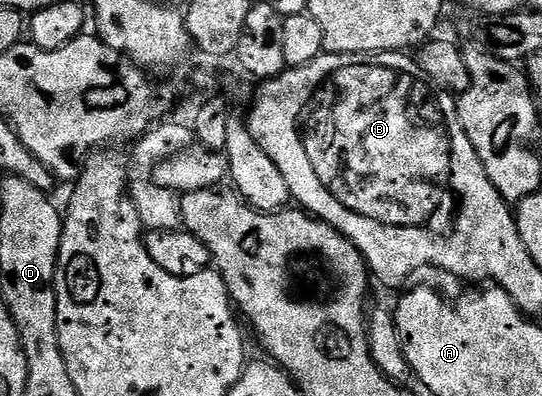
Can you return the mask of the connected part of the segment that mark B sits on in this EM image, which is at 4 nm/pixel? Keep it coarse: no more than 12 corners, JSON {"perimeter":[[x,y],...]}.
{"perimeter":[[367,64],[317,88],[319,181],[383,225],[446,202],[453,144],[426,84]]}

